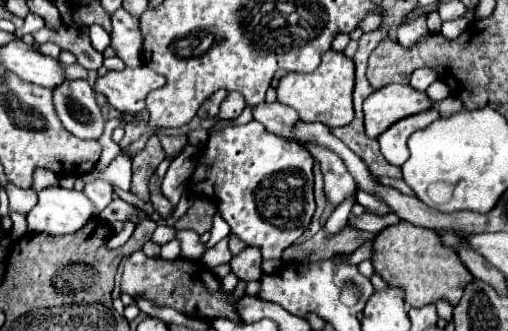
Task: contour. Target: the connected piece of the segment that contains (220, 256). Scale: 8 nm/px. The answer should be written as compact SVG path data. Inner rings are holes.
M222 240L222 242L218 242L214 248L210 248L210 250L204 254L202 264L204 264L206 268L214 268L214 266L218 266L218 264L228 264L230 258L232 258L232 254L230 254L230 250L228 250L228 242Z

